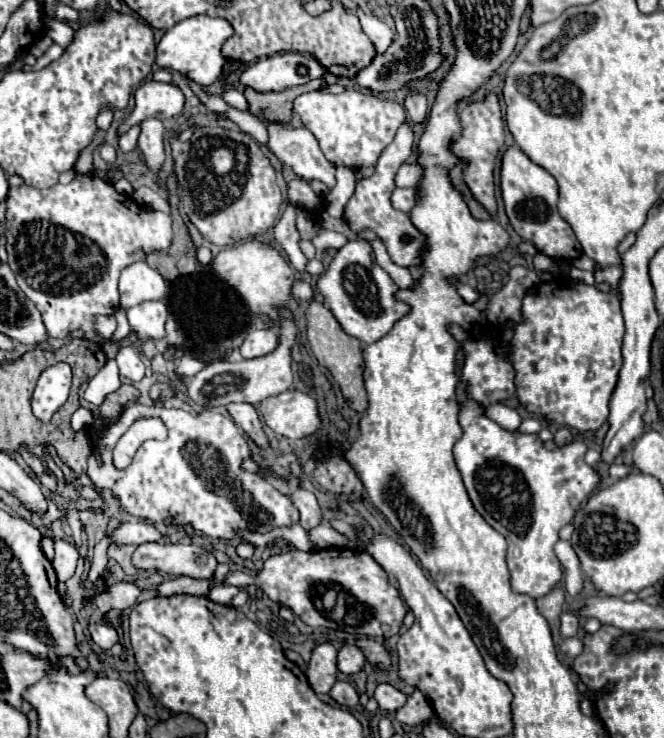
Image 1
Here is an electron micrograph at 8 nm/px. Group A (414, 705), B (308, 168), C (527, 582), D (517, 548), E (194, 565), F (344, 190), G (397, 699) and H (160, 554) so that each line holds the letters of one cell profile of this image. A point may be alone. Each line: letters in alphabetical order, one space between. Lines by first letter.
A
B
C D
E H
F
G

